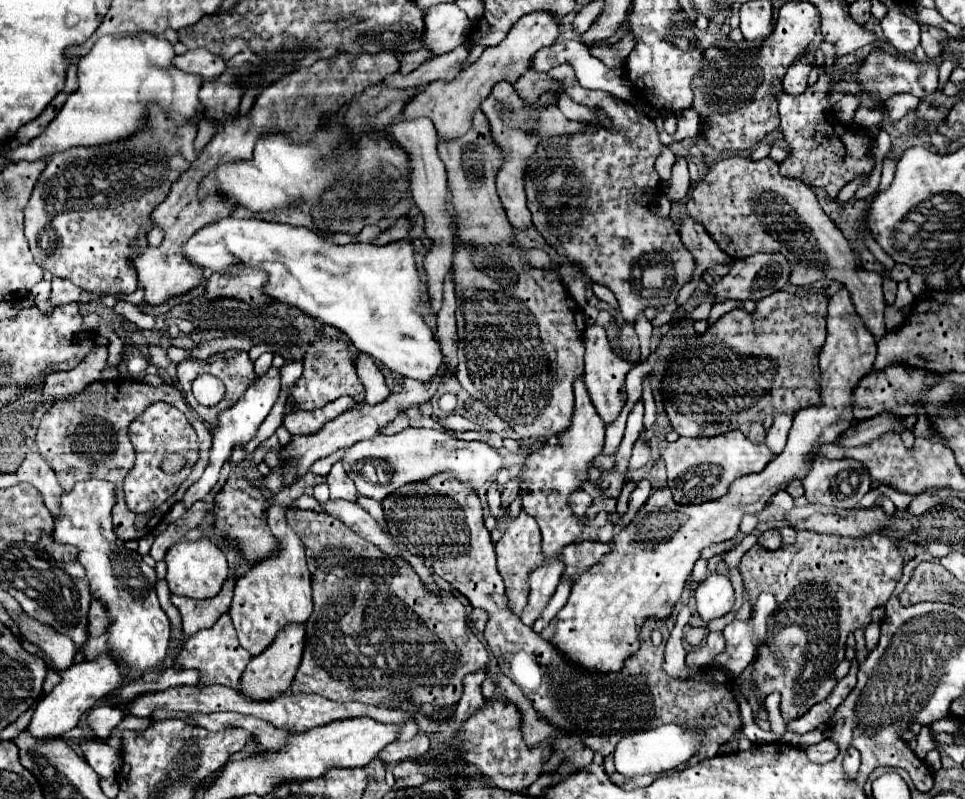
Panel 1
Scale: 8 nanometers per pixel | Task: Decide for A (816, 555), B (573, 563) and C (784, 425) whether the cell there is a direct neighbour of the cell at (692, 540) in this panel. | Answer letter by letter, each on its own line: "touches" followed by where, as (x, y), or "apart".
A: apart
B: touches (596, 564)
C: touches (786, 438)

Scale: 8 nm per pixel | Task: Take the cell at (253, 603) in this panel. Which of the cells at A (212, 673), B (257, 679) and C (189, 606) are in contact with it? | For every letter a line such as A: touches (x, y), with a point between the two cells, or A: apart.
A: touches (237, 636)
B: touches (276, 636)
C: touches (232, 596)

